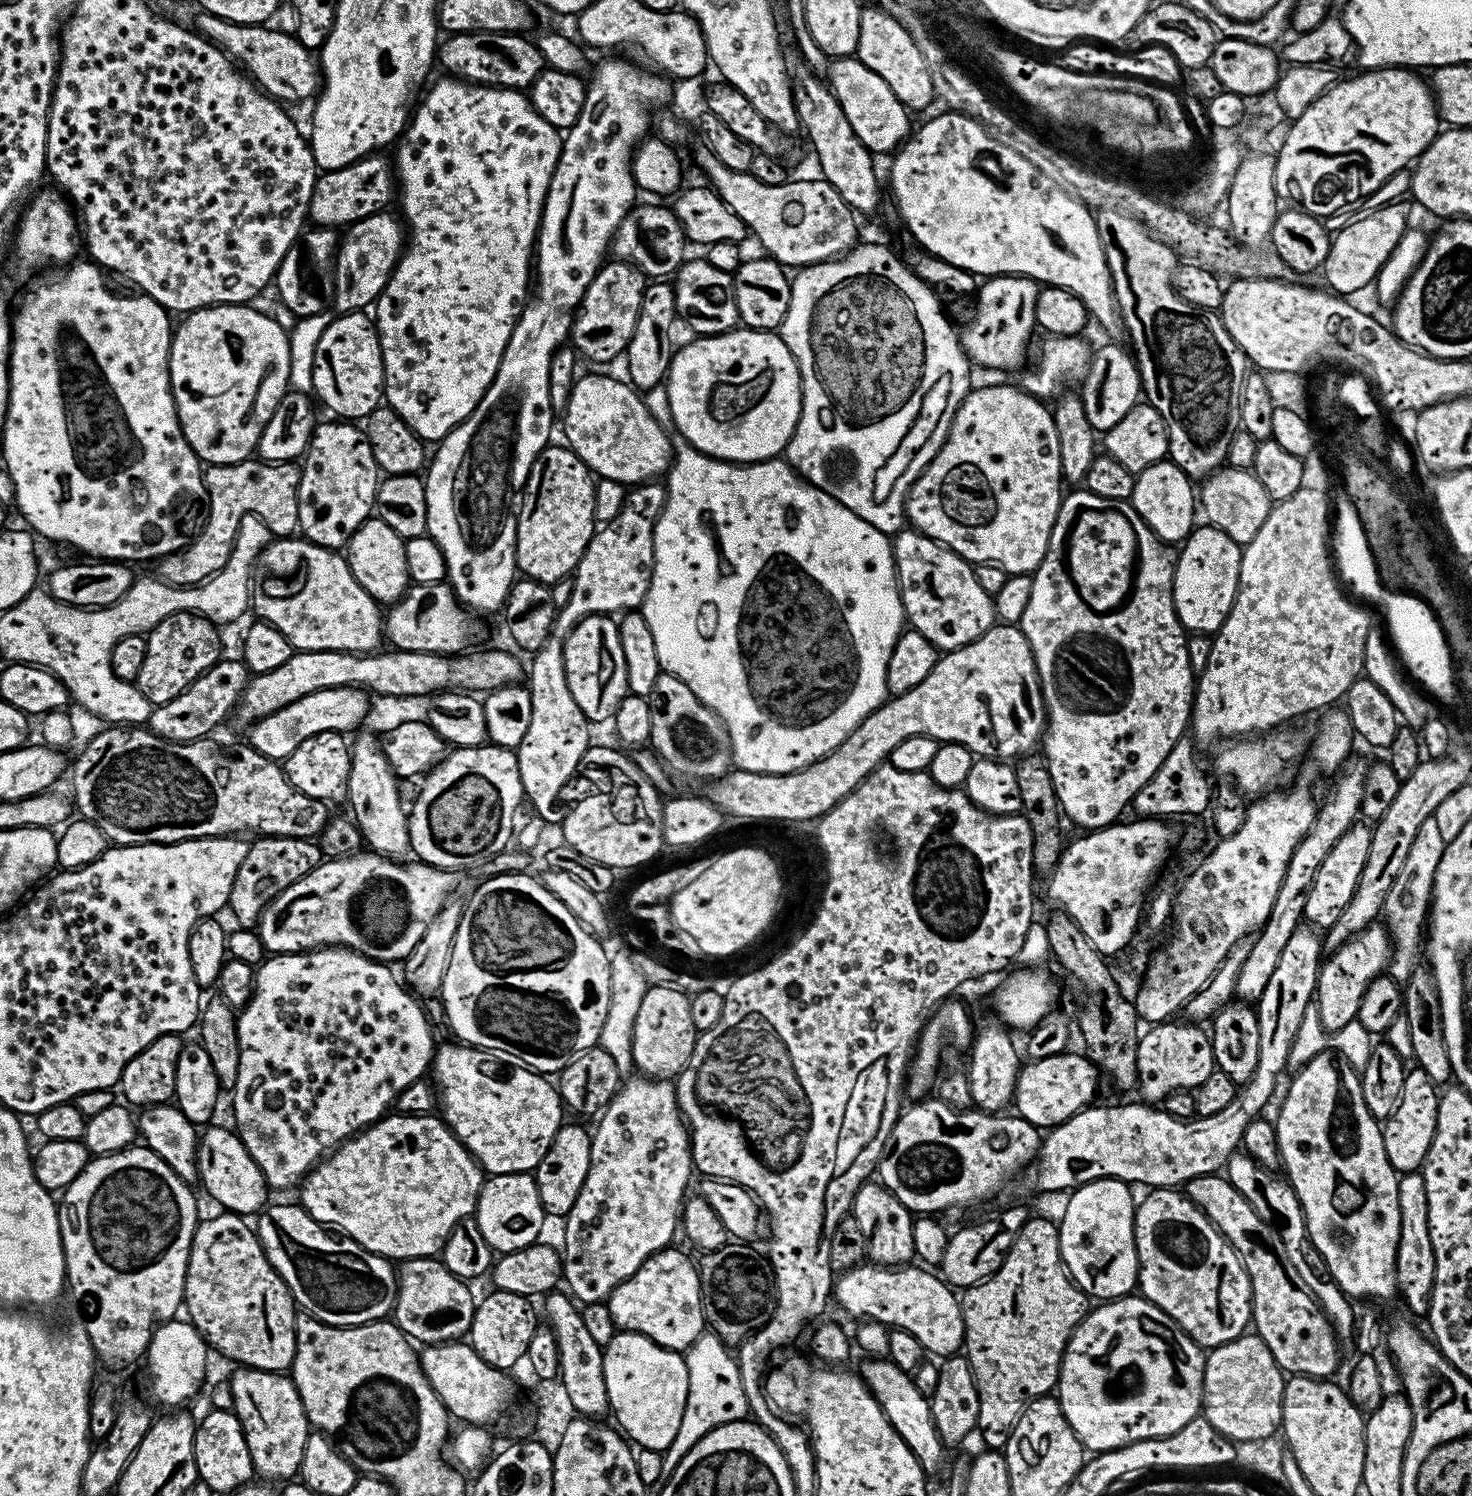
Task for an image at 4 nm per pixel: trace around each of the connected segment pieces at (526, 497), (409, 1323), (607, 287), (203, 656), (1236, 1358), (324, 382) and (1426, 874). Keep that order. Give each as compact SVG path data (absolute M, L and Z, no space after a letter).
M567 446L540 448L519 493L520 513L514 519L516 528L516 567L529 580L549 586L571 577L582 558L584 548L598 527L596 521L596 484L593 473Z
M418 1256L410 1260L401 1260L398 1264L398 1271L395 1273L394 1288L394 1323L398 1325L404 1335L413 1342L419 1342L424 1346L435 1346L448 1341L459 1332L467 1333L472 1327L472 1319L476 1313L477 1301L472 1300L472 1292L447 1268L439 1264L439 1259Z
M623 262L605 263L596 271L593 280L587 281L588 289L580 300L580 309L575 309L570 329L570 344L581 357L596 364L608 364L615 356L623 357L628 343L637 332L638 310L646 287L644 273Z
M190 612L174 613L167 620L158 622L156 628L147 633L145 661L134 681L136 688L155 706L170 702L183 688L191 684L221 659L220 636L217 625Z
M1240 1334L1237 1340L1207 1353L1204 1362L1204 1398L1202 1415L1208 1419L1210 1426L1222 1426L1220 1422L1234 1422L1234 1416L1224 1414L1230 1408L1242 1406L1248 1420L1264 1426L1269 1438L1277 1435L1282 1421L1282 1402L1284 1401L1285 1373L1276 1364L1268 1347L1255 1335Z
M367 311L346 312L335 318L329 319L314 350L312 392L337 417L366 418L382 404L384 359L380 353L380 333Z
M1431 817L1422 822L1400 872L1385 894L1383 913L1384 918L1386 916L1387 921L1385 920L1385 923L1393 942L1388 963L1388 974L1398 984L1407 983L1413 970L1418 966L1418 954L1420 952L1421 955L1422 952L1421 942L1424 938L1424 927L1431 907L1433 876L1444 852L1444 846L1445 842L1440 836L1436 820Z

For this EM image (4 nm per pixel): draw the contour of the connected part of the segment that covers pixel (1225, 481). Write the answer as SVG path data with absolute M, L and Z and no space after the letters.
M1221 467L1198 488L1198 508L1213 528L1222 530L1241 546L1248 544L1262 530L1262 522L1270 514L1274 501L1266 494L1266 486L1247 468Z

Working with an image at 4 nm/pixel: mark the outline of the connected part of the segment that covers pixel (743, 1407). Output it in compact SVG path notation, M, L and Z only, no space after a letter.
M706 1330L683 1353L688 1371L686 1410L682 1410L682 1422L678 1426L678 1434L674 1434L674 1442L670 1442L668 1449L662 1453L665 1473L673 1472L680 1459L703 1436L710 1434L710 1430L749 1415L750 1407L743 1392L740 1366L737 1357L732 1352L728 1353L727 1346L715 1331Z

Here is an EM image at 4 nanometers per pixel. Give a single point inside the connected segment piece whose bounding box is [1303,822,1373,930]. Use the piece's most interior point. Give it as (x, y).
(1334, 886)

